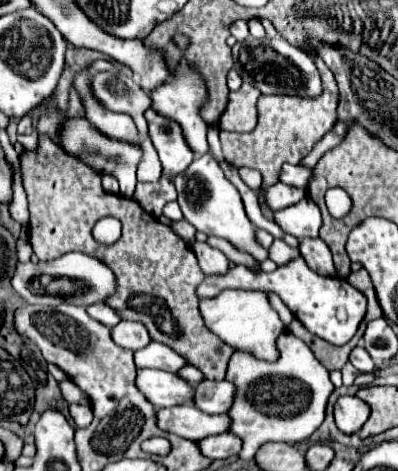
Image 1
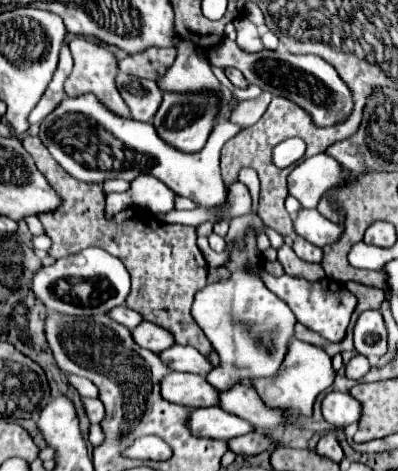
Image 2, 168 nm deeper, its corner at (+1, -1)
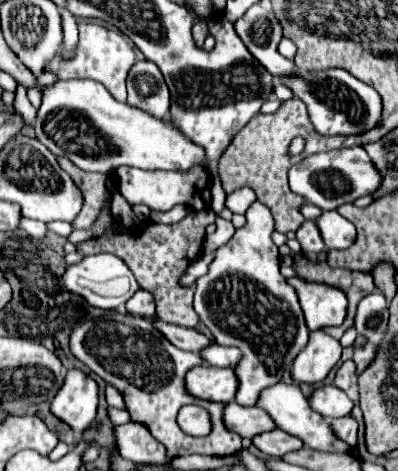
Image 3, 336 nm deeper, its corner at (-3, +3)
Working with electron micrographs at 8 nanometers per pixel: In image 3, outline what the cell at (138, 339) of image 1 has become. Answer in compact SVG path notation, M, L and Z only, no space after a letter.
M156 320L154 326L164 332L164 336L178 348L182 350L190 350L190 352L200 352L204 350L206 346L212 344L210 338L206 338L202 332L194 330L194 328L184 328L184 326L176 326L176 324L166 324L166 322L160 322Z

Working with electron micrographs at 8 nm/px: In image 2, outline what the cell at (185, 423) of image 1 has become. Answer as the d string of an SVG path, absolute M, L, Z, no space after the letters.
M218 406L208 408L194 408L188 416L188 430L198 438L218 438L228 440L234 436L224 434L248 434L252 432L252 424L244 422L240 418L234 418L234 414L228 414L220 410Z

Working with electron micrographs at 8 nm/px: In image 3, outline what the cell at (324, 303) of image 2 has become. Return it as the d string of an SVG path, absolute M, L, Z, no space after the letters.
M298 276L288 278L288 284L292 284L298 292L308 330L340 326L344 322L348 302L346 302L342 290L336 290L336 288L324 286L324 284L304 282Z

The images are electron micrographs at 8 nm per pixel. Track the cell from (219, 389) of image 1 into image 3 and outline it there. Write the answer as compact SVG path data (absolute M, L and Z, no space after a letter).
M280 382L280 384L276 384L276 386L270 386L268 390L264 390L264 394L260 394L258 406L264 408L264 410L268 410L268 414L272 414L272 418L274 418L274 422L278 424L280 430L284 430L284 432L288 432L288 434L296 434L298 438L302 438L302 442L304 442L306 446L310 446L310 448L314 448L314 450L338 452L338 454L348 454L348 452L352 452L352 448L350 448L344 440L340 440L340 438L334 434L332 426L330 426L320 414L316 414L316 412L310 408L306 396L304 396L302 390L300 390L300 384L296 384L296 382L292 382L292 384L282 384L282 382Z

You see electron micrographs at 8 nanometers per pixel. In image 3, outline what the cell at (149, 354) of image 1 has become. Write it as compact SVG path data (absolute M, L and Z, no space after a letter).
M212 344L212 346L204 348L200 354L206 360L206 364L220 366L220 368L224 368L224 366L234 368L240 362L240 358L242 358L238 348L234 348L234 346L228 348L228 346L220 346L220 344Z

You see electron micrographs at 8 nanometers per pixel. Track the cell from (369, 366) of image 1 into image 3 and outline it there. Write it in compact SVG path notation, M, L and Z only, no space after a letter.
M352 360L344 362L344 364L338 368L338 372L336 372L334 386L338 386L340 390L344 390L344 392L346 392L346 390L352 386L352 374L354 374L354 370L356 370L356 366L354 366L354 362L352 362Z

